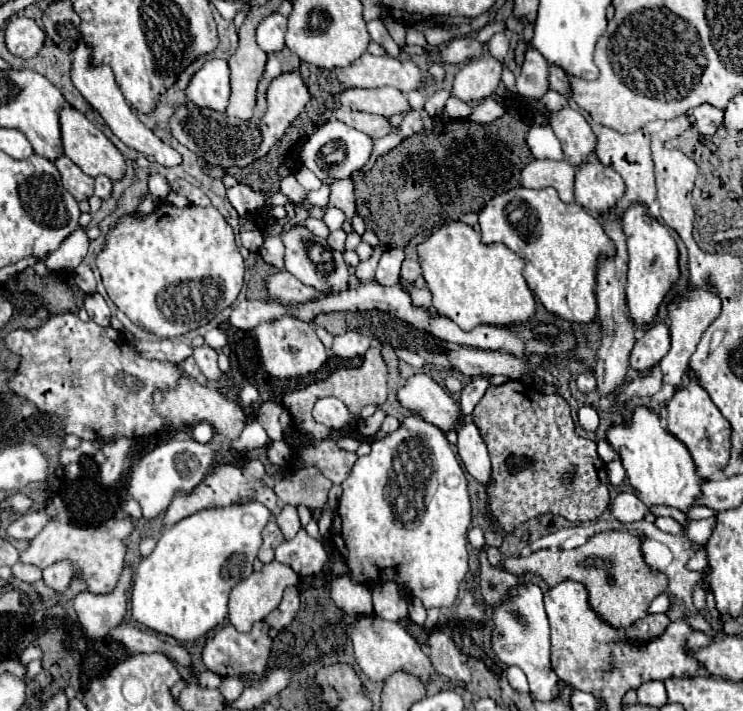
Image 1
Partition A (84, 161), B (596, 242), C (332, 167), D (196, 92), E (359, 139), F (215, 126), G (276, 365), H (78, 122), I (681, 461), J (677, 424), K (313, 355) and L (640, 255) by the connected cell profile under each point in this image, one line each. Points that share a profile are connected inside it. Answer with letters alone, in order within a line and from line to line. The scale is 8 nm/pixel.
A H
B
C E
D
F
G K
I
J
L

